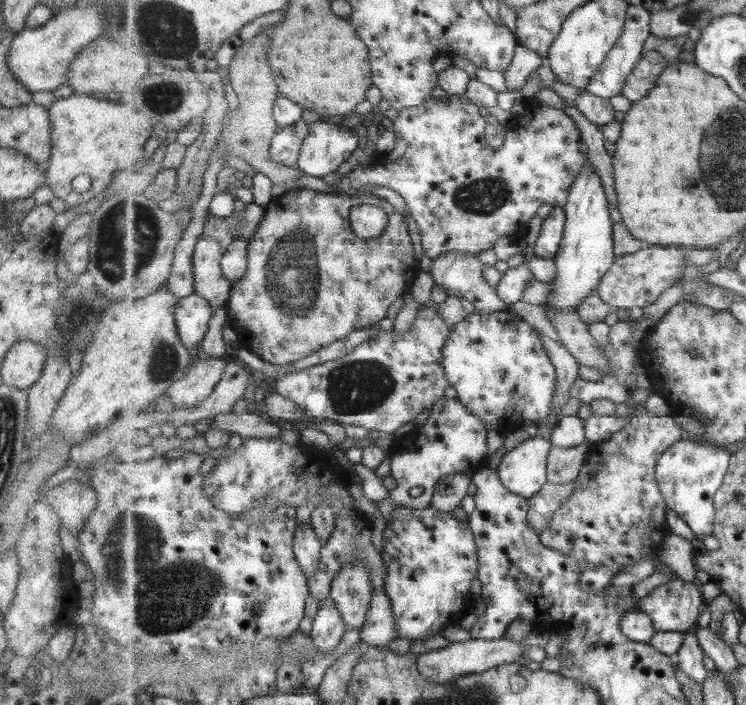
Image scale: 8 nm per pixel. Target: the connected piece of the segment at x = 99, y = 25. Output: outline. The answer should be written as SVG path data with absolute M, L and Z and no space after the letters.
M95 4L87 6L63 5L39 27L23 28L13 35L7 52L9 72L29 92L52 92L66 82L69 64L77 52L94 38L104 34L104 12Z

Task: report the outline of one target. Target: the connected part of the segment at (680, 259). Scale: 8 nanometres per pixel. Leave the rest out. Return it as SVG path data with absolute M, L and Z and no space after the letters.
M680 244L661 246L645 245L633 254L616 257L608 274L600 282L596 292L613 308L634 309L645 308L660 299L660 294L668 288L675 286L682 279L684 268L689 261L704 267L711 258L717 258L716 248L697 249Z

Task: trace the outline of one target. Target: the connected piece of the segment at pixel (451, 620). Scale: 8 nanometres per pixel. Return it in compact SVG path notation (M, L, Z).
M403 506L395 507L390 521L384 530L383 539L384 551L380 552L380 554L381 557L384 558L382 572L384 589L388 594L388 599L391 600L393 614L396 620L396 628L398 628L398 636L400 636L400 638L409 638L412 643L415 642L415 640L423 640L423 638L427 638L427 636L433 636L433 634L442 635L442 631L449 625L461 624L463 616L465 616L472 605L474 605L475 596L472 596L472 584L480 574L480 557L479 554L477 554L476 534L473 532L471 524L467 521L461 522L461 520L457 520L452 511L440 511L433 506L424 509L407 508Z

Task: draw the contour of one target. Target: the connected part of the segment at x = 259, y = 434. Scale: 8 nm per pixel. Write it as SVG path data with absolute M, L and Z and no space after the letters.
M232 413L218 415L211 420L209 427L221 428L231 435L239 435L243 440L251 438L279 439L281 437L281 432L271 428L268 420L254 413L244 413L239 416Z

